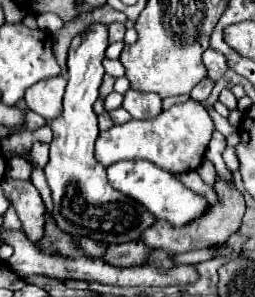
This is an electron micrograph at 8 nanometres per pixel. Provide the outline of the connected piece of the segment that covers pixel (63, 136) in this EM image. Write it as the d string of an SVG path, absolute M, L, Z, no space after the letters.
M90 24L86 32L78 34L68 50L68 84L64 94L64 110L52 120L50 128L54 140L50 144L50 162L44 168L46 180L52 188L56 226L72 236L88 236L106 244L122 244L138 240L156 218L134 198L114 190L108 184L106 168L94 158L94 142L98 138L98 120L92 104L98 98L98 88L104 78L104 52L108 48L108 26Z

